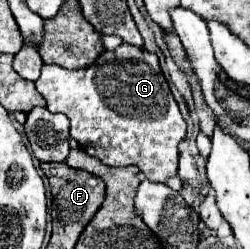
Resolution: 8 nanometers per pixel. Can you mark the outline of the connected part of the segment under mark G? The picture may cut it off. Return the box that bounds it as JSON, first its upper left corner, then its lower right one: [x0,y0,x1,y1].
[35,43,187,183]

